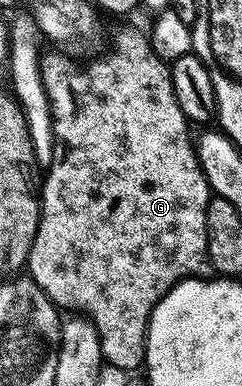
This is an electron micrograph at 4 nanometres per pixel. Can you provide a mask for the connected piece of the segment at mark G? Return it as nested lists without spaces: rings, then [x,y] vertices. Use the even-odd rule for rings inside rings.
[[[123,30],[119,34],[119,52],[113,58],[105,58],[101,62],[95,62],[88,70],[79,71],[73,63],[67,58],[59,58],[56,62],[44,61],[42,63],[42,74],[44,88],[47,90],[48,100],[51,101],[51,115],[54,118],[54,137],[55,137],[55,155],[53,156],[52,166],[46,171],[47,179],[41,182],[41,205],[39,208],[39,223],[37,224],[37,236],[33,240],[33,248],[27,257],[26,273],[41,288],[41,292],[45,292],[45,296],[50,300],[56,308],[62,308],[67,312],[82,312],[90,317],[91,322],[97,328],[99,339],[101,340],[101,352],[103,353],[104,363],[108,367],[116,366],[119,370],[135,370],[144,365],[147,360],[147,329],[149,328],[149,320],[153,308],[157,308],[159,301],[169,293],[178,282],[183,282],[187,278],[202,278],[212,273],[213,267],[207,256],[207,205],[211,203],[213,191],[208,186],[203,169],[199,167],[199,157],[195,155],[193,145],[192,127],[189,125],[189,119],[181,112],[181,104],[177,104],[177,96],[173,88],[173,80],[171,79],[171,68],[168,63],[157,56],[157,52],[151,47],[151,39],[146,33],[138,34],[135,30]]]

